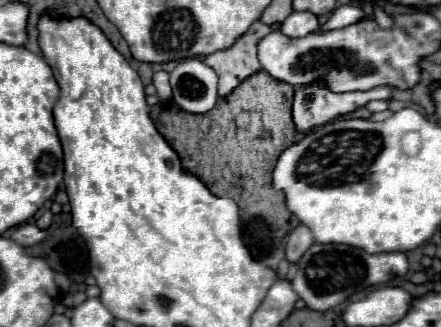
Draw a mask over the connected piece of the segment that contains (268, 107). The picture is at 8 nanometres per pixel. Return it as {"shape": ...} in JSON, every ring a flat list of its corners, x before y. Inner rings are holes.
{"shape":[[265,70,249,76,229,96,219,98,215,108,203,116,175,110,173,102,159,102,151,108,151,118,183,158,183,168,193,174,217,196,233,198,241,214,243,240,255,260,263,260,281,248,285,232,289,232,291,214,285,208,285,198,271,186,271,172,283,150,299,140,291,120,293,86,275,80]]}

